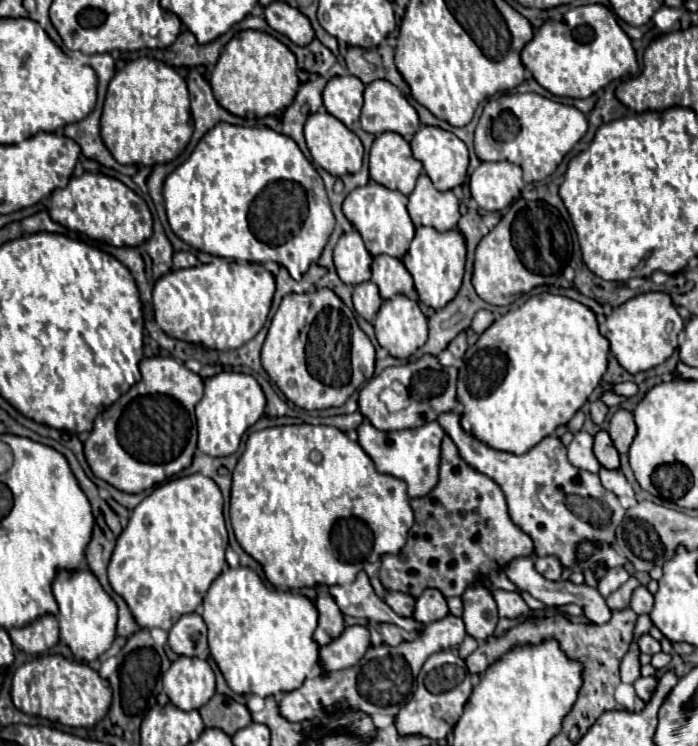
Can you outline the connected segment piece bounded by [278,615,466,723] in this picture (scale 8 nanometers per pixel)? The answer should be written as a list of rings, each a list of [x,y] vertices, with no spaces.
[[[448,615],[440,621],[426,625],[424,631],[414,641],[404,641],[398,647],[390,647],[390,645],[370,647],[366,651],[366,655],[362,657],[362,661],[354,667],[348,667],[342,671],[332,671],[326,675],[320,673],[320,675],[308,677],[302,683],[302,687],[278,697],[278,711],[290,723],[300,723],[304,719],[322,717],[324,711],[328,711],[328,709],[354,707],[368,715],[390,713],[392,709],[396,711],[410,697],[410,693],[412,693],[410,685],[418,677],[418,671],[424,665],[424,661],[436,651],[462,643],[464,637],[466,637],[466,629],[464,629],[462,617]]]

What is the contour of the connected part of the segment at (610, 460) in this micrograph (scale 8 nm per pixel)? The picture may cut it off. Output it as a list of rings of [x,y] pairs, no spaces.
[[[606,431],[596,433],[596,437],[594,437],[594,455],[600,461],[600,465],[606,467],[606,469],[618,469],[620,467],[618,451],[612,445],[612,439]]]

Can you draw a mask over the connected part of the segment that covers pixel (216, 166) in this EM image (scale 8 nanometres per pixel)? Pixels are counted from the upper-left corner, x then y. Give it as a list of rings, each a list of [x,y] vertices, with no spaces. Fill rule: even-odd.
[[[218,123],[200,139],[190,159],[166,179],[164,203],[172,231],[190,247],[236,261],[260,265],[274,261],[286,267],[296,281],[300,281],[308,267],[318,261],[334,229],[334,215],[322,177],[290,137],[276,133],[270,127]]]

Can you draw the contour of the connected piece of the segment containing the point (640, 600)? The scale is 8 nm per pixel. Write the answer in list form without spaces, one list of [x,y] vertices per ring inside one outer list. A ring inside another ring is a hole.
[[[638,587],[634,593],[632,593],[632,603],[630,607],[642,615],[642,613],[650,613],[652,607],[654,607],[654,595],[646,589],[646,587]]]

